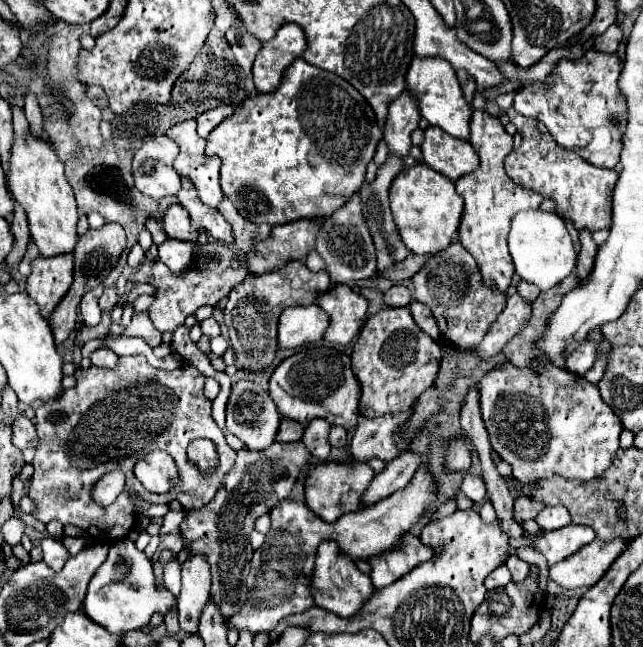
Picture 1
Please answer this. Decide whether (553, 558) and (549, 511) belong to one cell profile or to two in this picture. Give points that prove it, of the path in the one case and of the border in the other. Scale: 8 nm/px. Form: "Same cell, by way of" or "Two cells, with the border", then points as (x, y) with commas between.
Two cells, with the border (543, 531), (551, 532), (552, 530), (559, 530), (560, 528), (564, 528), (564, 526), (569, 526), (572, 523)

